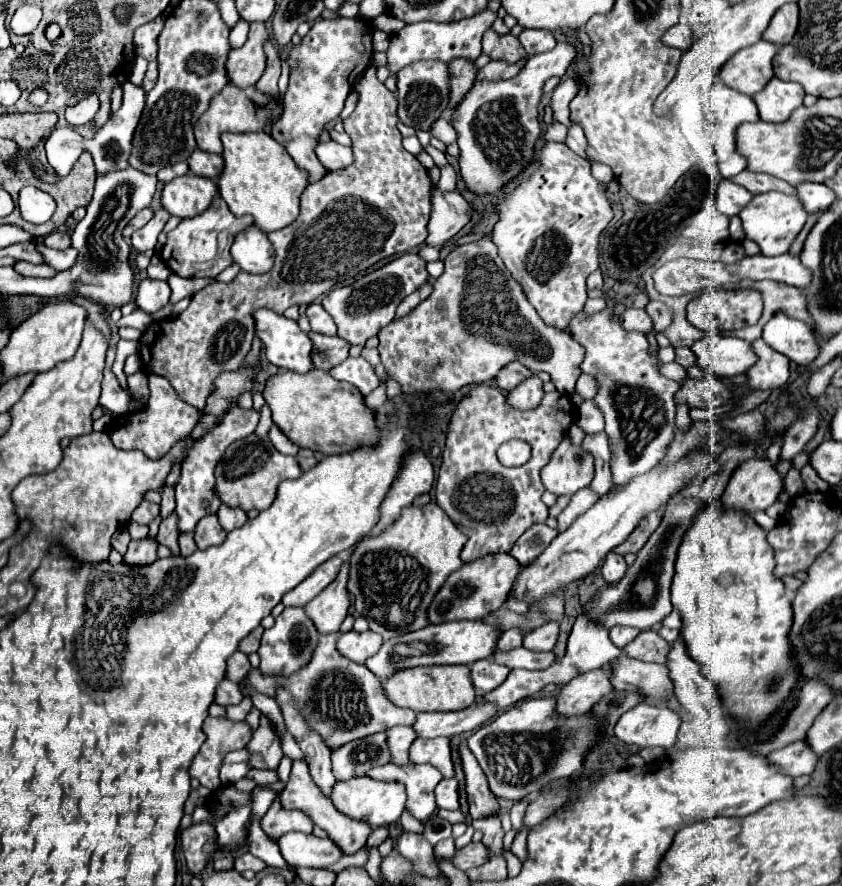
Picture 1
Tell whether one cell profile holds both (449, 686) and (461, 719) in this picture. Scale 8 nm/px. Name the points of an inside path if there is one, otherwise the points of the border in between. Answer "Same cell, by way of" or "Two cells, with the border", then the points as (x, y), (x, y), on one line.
Two cells, with the border (417, 713), (439, 711), (447, 712), (469, 708), (472, 704), (474, 704), (475, 697), (477, 697), (478, 692)

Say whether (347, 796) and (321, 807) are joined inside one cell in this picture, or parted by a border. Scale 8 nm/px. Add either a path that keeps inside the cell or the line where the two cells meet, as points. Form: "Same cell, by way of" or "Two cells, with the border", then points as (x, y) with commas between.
Two cells, with the border (330, 797), (334, 806), (340, 812), (343, 812), (343, 815), (348, 815), (351, 819), (363, 820), (373, 829)

